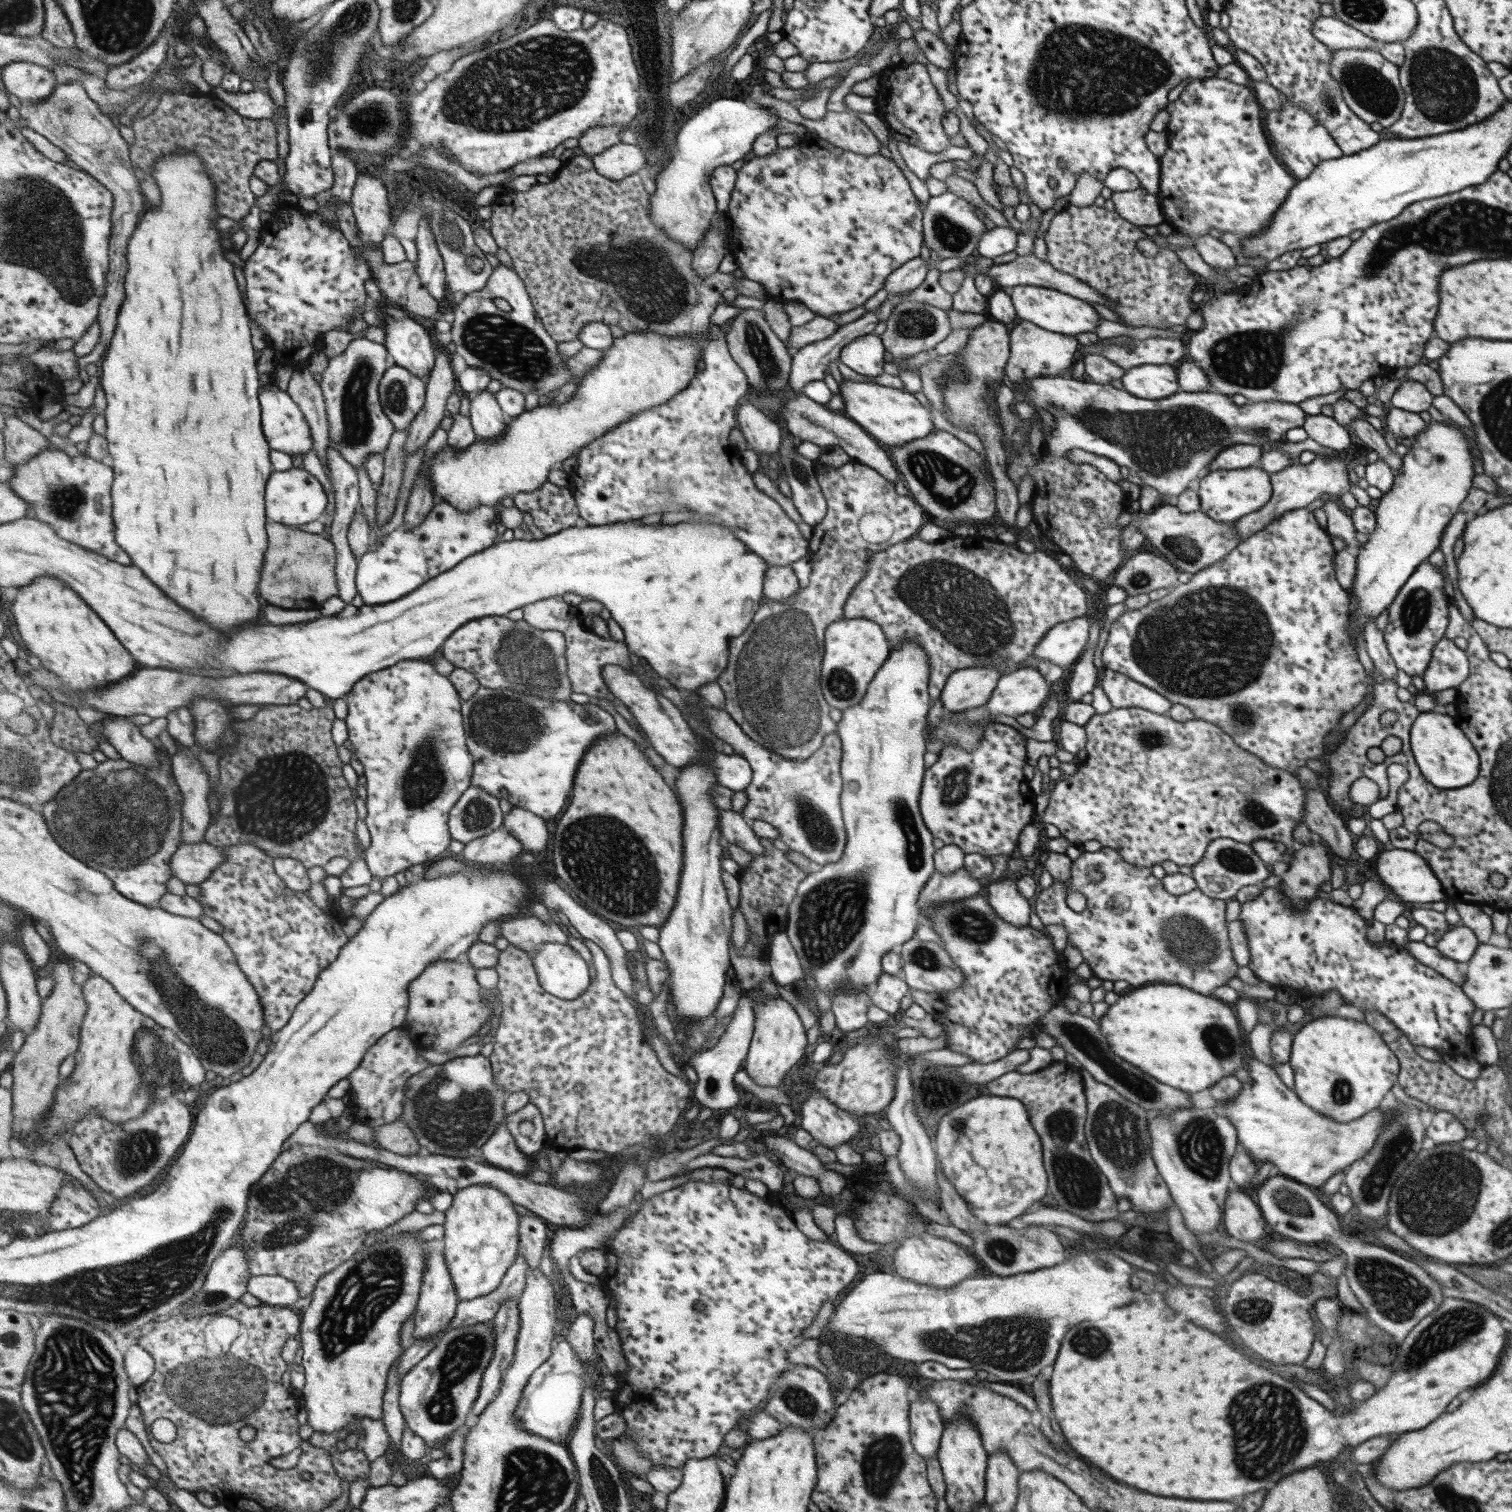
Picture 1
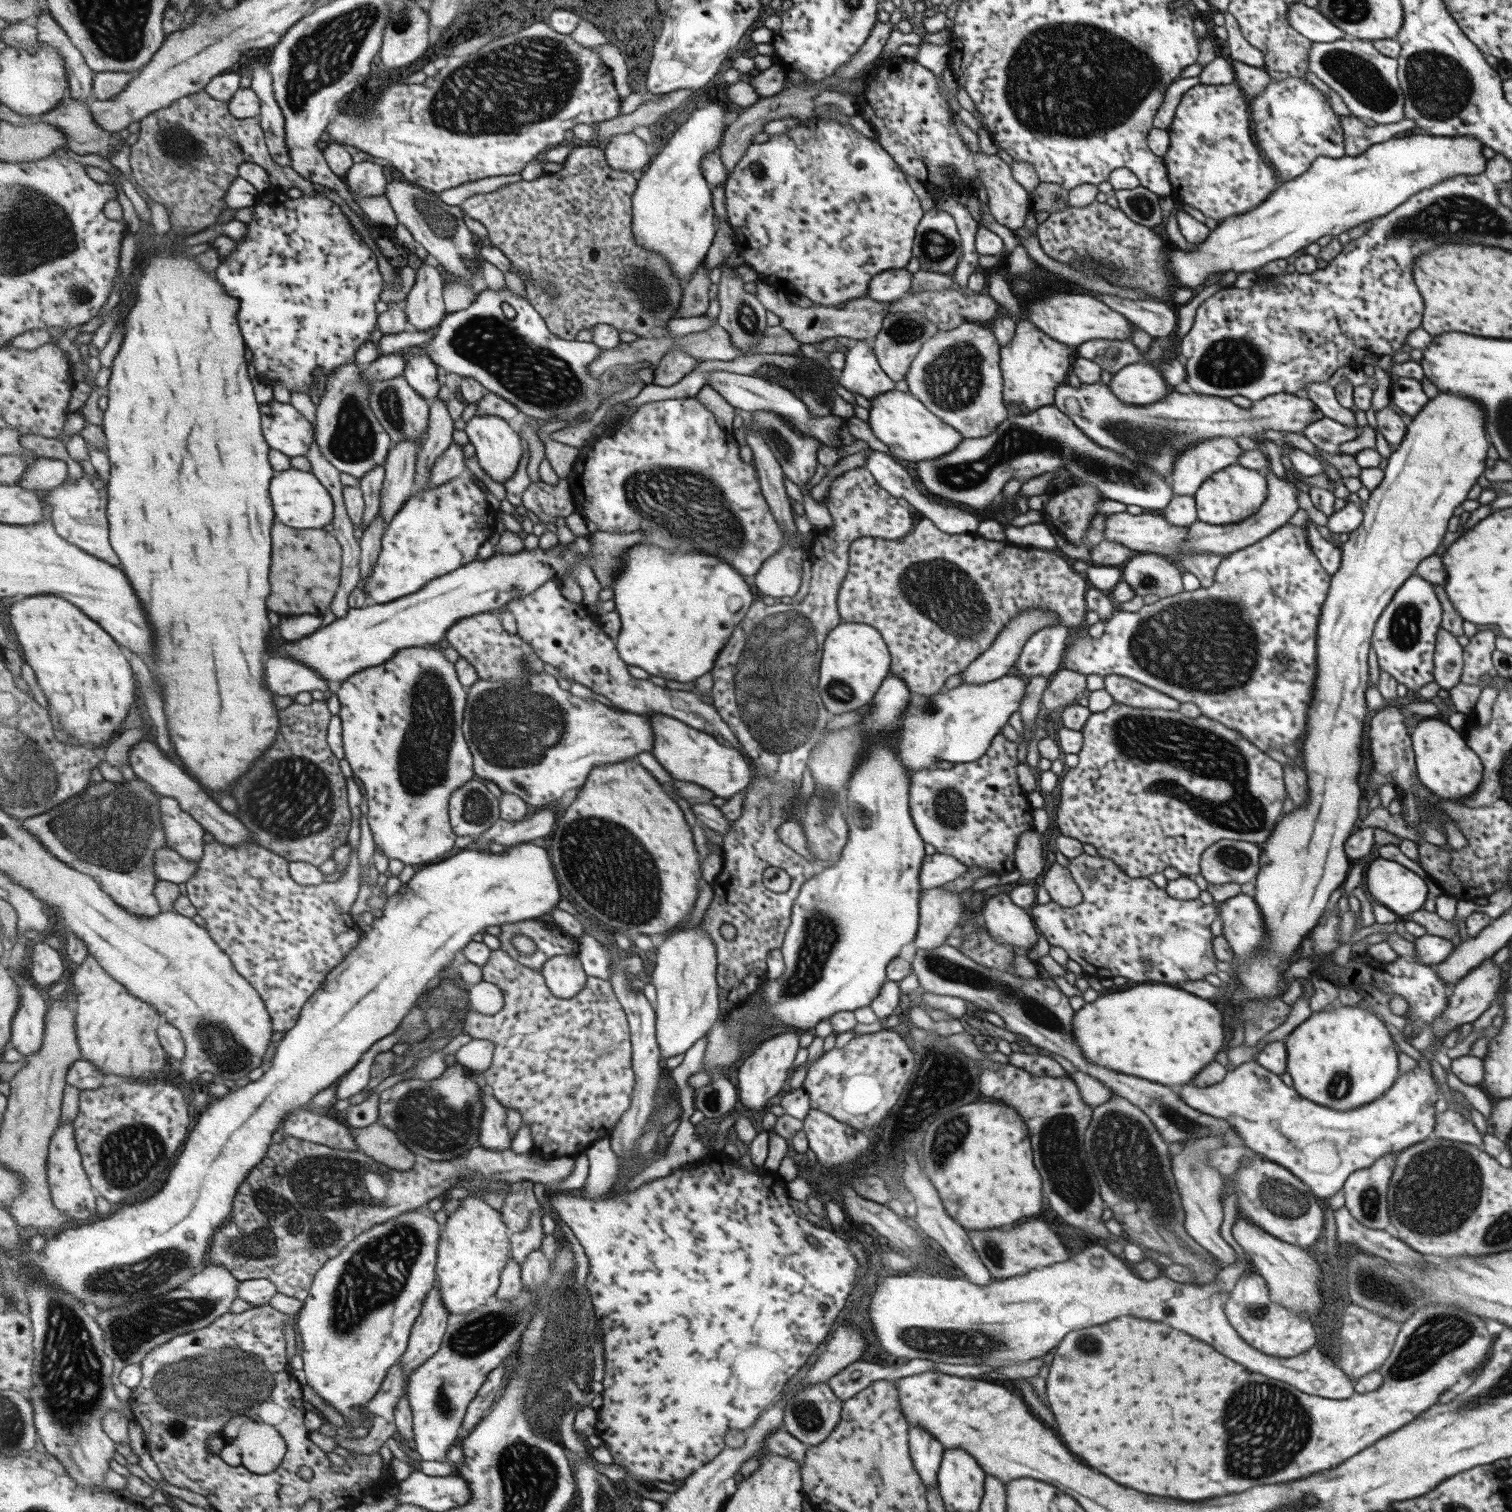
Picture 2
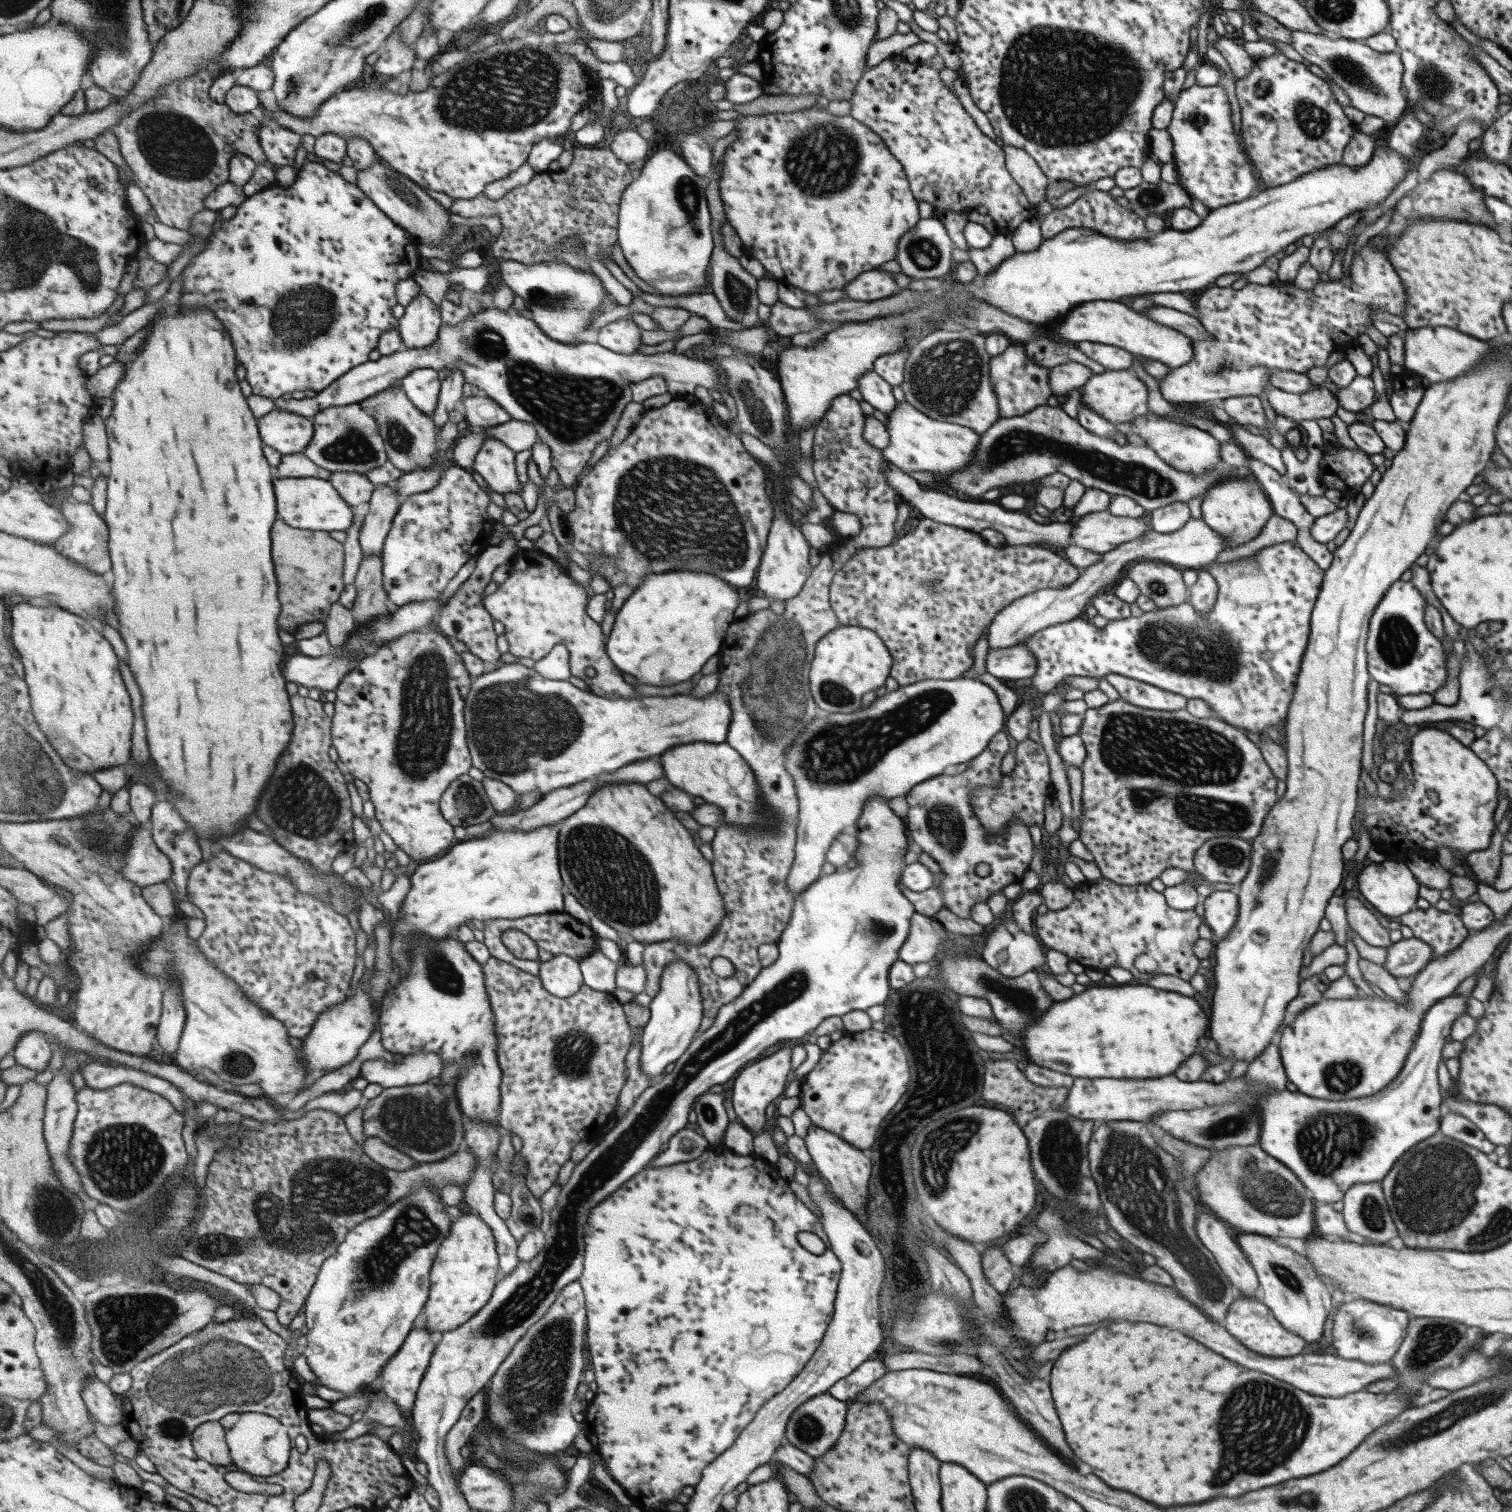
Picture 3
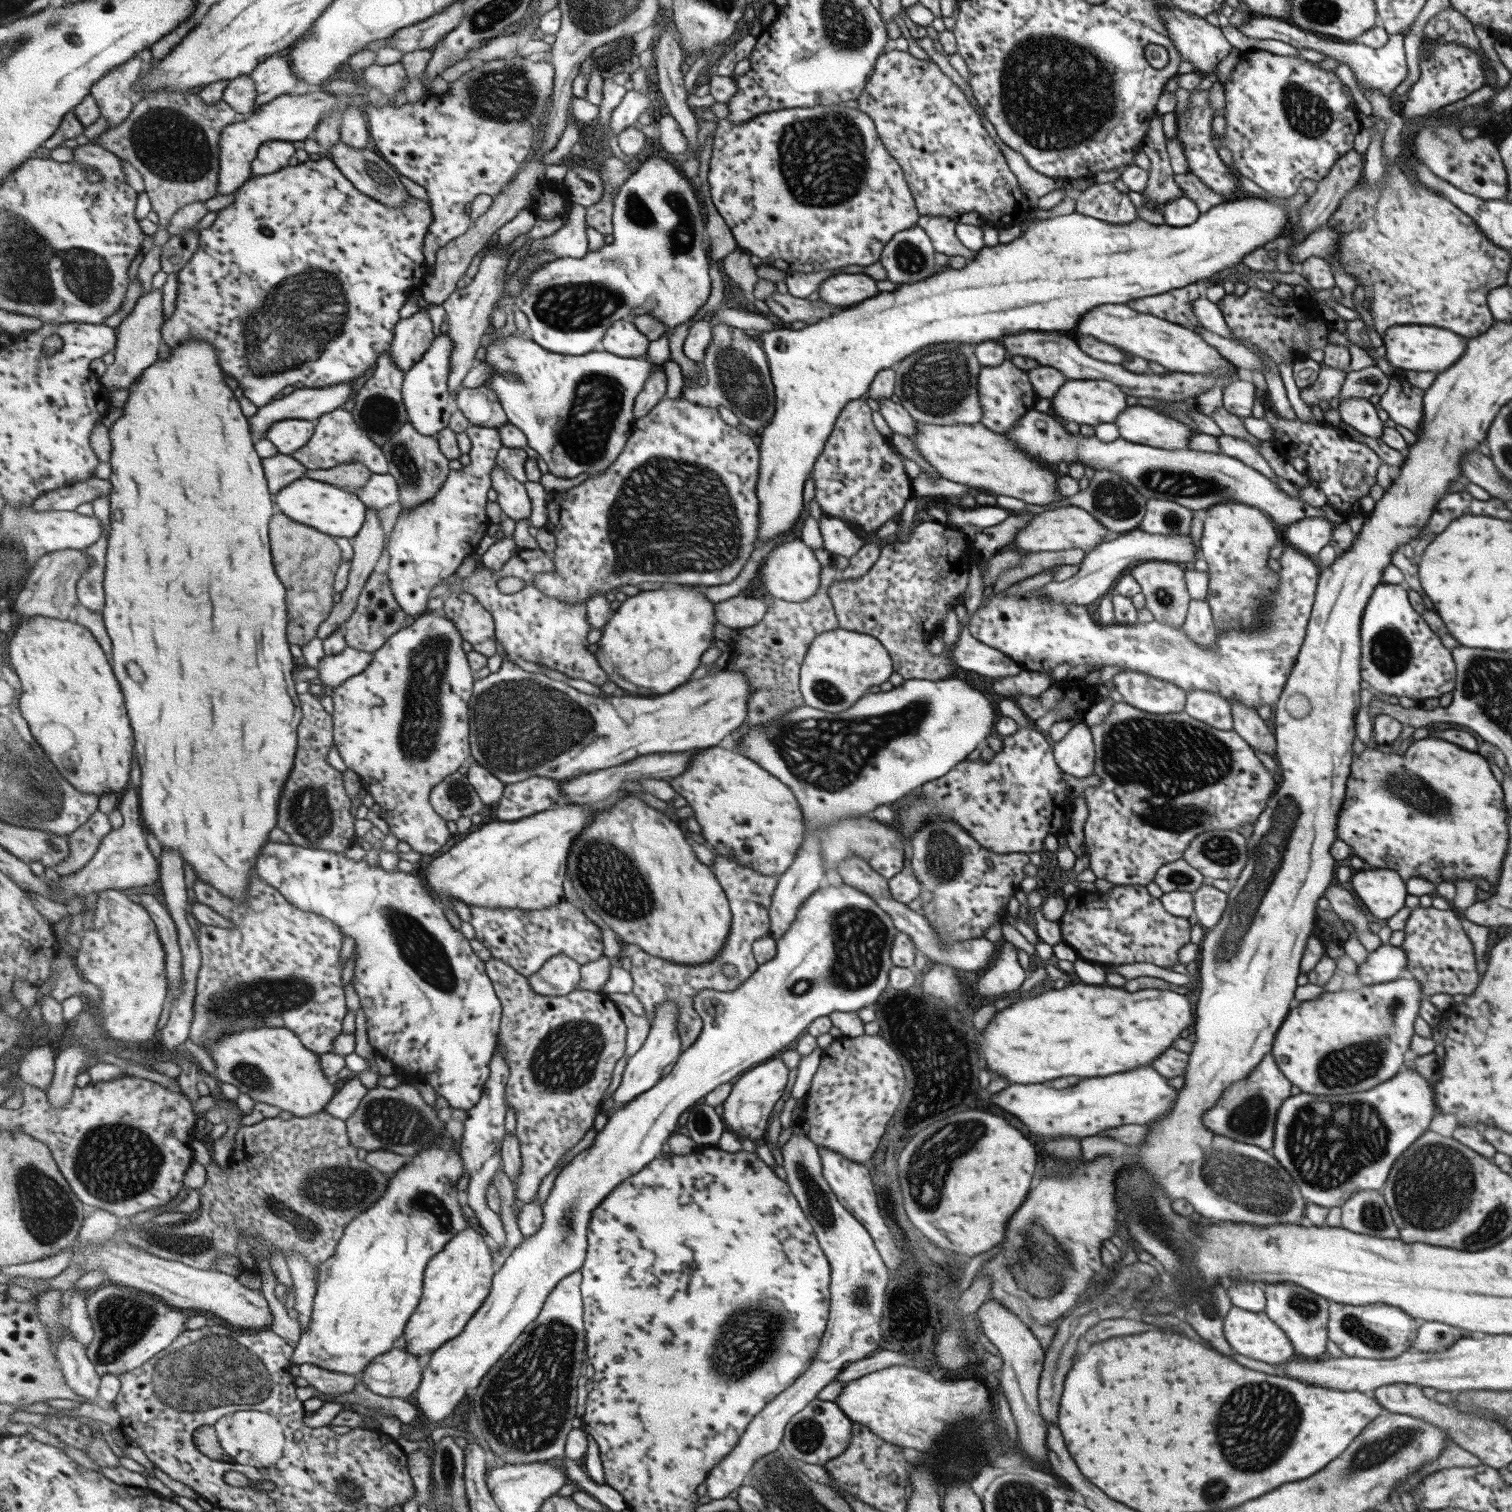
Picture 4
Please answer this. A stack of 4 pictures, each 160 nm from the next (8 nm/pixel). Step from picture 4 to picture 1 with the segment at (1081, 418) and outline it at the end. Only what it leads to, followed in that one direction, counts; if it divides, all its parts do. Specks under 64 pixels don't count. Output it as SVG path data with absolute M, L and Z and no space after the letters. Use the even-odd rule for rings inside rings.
M1167 363L1134 366L1125 370L1120 381L1125 392L1155 401L1180 390L1178 372Z

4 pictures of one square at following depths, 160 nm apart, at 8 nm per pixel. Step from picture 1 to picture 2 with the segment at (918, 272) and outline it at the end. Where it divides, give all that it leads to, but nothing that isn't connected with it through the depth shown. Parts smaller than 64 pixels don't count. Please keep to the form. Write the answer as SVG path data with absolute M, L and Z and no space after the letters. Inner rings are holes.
M905 268L884 270L871 277L865 297L891 303L909 292L911 281L912 274Z

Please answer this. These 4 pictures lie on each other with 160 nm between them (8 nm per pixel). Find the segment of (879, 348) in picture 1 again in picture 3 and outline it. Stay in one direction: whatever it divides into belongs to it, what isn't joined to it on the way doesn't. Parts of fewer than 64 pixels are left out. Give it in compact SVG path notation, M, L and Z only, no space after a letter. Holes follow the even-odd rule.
M873 369L864 372L858 378L857 383L857 389L861 393L862 400L886 416L896 405L895 399L891 395L891 387Z

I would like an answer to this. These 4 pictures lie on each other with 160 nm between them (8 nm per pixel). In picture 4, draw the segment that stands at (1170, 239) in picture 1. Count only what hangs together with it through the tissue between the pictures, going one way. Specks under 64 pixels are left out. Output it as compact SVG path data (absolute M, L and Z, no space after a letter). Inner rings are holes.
M1207 89L1190 93L1189 106L1185 108L1185 112L1176 114L1176 137L1179 139L1183 147L1183 154L1187 161L1187 173L1195 175L1201 183L1219 194L1222 198L1230 198L1229 194L1234 197L1239 190L1238 181L1234 175L1235 171L1223 164L1221 158L1217 155L1215 145L1213 145L1213 136L1211 136L1211 119L1218 112L1215 108L1209 106L1209 98L1207 98Z

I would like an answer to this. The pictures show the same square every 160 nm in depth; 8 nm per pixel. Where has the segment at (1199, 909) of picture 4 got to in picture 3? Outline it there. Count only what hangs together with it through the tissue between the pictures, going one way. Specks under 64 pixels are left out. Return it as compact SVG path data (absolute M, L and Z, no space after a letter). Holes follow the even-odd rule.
M1225 890L1211 892L1203 898L1202 920L1210 928L1214 940L1225 938L1238 917L1238 898Z

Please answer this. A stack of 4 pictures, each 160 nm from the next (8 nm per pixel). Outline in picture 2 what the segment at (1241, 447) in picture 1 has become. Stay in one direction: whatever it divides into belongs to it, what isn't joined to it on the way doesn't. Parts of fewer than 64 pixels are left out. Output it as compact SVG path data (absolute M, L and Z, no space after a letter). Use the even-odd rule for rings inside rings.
M1229 437L1208 438L1188 446L1174 460L1168 481L1172 494L1193 496L1207 477L1237 462L1242 451Z

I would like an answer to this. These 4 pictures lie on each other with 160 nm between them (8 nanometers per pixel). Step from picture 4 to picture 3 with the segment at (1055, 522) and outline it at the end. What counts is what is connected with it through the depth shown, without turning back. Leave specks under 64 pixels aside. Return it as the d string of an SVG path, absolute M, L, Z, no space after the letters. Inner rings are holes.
M1107 511L1101 512L1093 512L1089 514L1083 515L1081 519L1077 520L1077 523L1070 523L1071 525L1071 541L1069 541L1069 545L1067 547L1063 547L1064 549L1069 548L1069 546L1079 546L1080 548L1085 548L1085 550L1091 550L1091 552L1095 552L1095 554L1109 553L1109 551L1115 549L1117 545L1121 545L1121 543L1129 542L1131 540L1135 540L1137 537L1141 537L1141 535L1145 535L1145 533L1149 533L1149 524L1145 522L1145 519L1140 518L1119 518L1117 516L1111 516Z

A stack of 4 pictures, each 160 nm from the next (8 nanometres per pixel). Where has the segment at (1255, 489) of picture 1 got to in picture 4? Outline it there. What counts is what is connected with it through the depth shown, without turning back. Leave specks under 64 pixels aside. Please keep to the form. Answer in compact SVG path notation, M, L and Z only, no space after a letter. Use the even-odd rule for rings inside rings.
M1231 500L1214 504L1206 508L1203 514L1205 518L1199 542L1199 558L1207 564L1205 571L1209 572L1205 599L1209 603L1216 632L1220 633L1225 629L1254 629L1260 625L1258 606L1275 594L1275 588L1279 584L1278 572L1271 572L1266 567L1268 552L1279 540L1278 530L1262 510Z

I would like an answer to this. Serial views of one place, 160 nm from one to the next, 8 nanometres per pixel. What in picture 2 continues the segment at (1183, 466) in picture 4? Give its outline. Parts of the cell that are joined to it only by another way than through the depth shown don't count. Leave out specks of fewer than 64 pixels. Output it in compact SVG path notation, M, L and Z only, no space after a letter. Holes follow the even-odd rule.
M1052 404L1040 406L1027 415L1019 415L1011 411L1005 420L1002 420L997 428L983 438L962 438L953 450L926 461L915 461L913 470L917 480L925 488L925 492L935 499L946 500L952 504L965 504L975 511L987 508L993 503L993 498L1001 492L1003 484L1010 478L1016 480L1029 480L1045 472L1051 472L1059 466L1065 466L1072 478L1078 478L1083 482L1092 484L1099 489L1102 498L1114 500L1123 504L1149 508L1149 510L1161 510L1168 505L1173 495L1169 482L1163 476L1159 476L1154 470L1143 466L1138 462L1131 462L1128 458L1113 452L1108 447L1103 447L1091 442L1074 424L1066 414L1057 410Z

